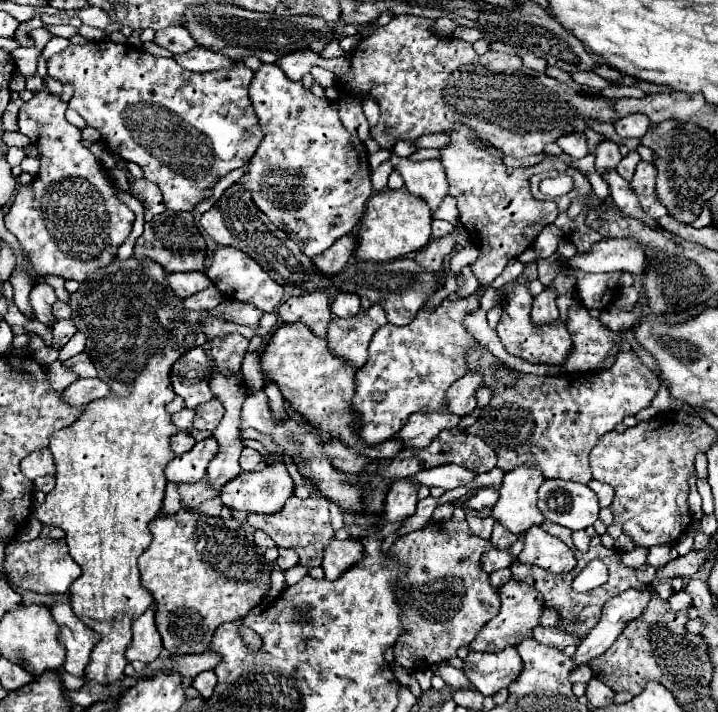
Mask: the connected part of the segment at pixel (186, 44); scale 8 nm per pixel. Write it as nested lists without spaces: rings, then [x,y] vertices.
[[[168,28],[168,30],[160,30],[156,32],[156,38],[154,38],[156,44],[168,48],[172,54],[186,54],[188,50],[196,48],[198,42],[194,38],[190,38],[188,30],[186,28]]]

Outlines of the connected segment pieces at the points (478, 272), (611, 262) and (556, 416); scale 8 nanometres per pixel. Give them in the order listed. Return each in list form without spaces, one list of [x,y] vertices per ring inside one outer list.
[[[456,126],[456,130],[452,130],[448,136],[450,144],[440,148],[440,162],[450,182],[450,196],[458,200],[460,222],[480,252],[478,260],[472,264],[472,272],[484,286],[488,286],[496,276],[502,274],[506,262],[530,248],[540,230],[552,224],[558,216],[558,206],[554,200],[536,200],[530,194],[528,178],[536,172],[546,172],[552,166],[568,164],[548,154],[540,164],[514,170],[504,166],[502,158],[492,156],[490,148],[482,146],[482,140],[476,138],[476,134],[472,134],[472,130],[466,126]]]
[[[610,238],[592,246],[588,254],[568,260],[568,266],[584,272],[630,272],[642,274],[646,270],[646,254],[636,238]]]
[[[634,350],[618,352],[614,364],[600,372],[558,374],[554,378],[522,374],[516,378],[514,386],[504,386],[488,370],[484,380],[488,388],[494,392],[492,400],[486,408],[482,408],[478,420],[470,428],[466,428],[466,432],[472,436],[480,436],[490,448],[496,450],[498,468],[508,472],[522,464],[538,464],[544,478],[562,478],[562,480],[574,480],[582,484],[588,484],[592,480],[588,454],[596,446],[598,438],[614,430],[614,426],[622,422],[624,416],[636,416],[642,408],[650,406],[652,398],[656,396],[660,388],[658,376],[642,364],[642,360],[638,358]]]

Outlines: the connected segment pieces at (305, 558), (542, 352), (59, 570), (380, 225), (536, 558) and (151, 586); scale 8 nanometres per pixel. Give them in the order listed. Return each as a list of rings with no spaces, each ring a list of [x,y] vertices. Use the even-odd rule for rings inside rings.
[[[312,494],[306,500],[292,496],[288,498],[286,506],[278,514],[248,514],[248,524],[252,528],[264,530],[276,542],[276,546],[294,548],[300,556],[300,564],[306,568],[320,566],[322,550],[328,546],[330,538],[334,536],[334,530],[330,526],[330,516],[328,516],[328,502],[318,494]]]
[[[516,282],[504,286],[508,290],[508,306],[502,312],[502,320],[498,324],[498,336],[502,340],[502,344],[506,346],[508,354],[520,356],[532,364],[562,364],[568,356],[568,352],[572,350],[572,340],[570,334],[566,330],[566,326],[562,322],[544,326],[544,328],[536,328],[530,322],[530,306],[532,306],[532,296],[528,294],[526,286],[518,286]]]
[[[36,538],[30,542],[12,542],[6,546],[4,572],[8,580],[22,590],[32,590],[40,594],[66,594],[72,582],[82,574],[80,566],[68,554],[66,540]]]
[[[406,188],[400,190],[380,190],[369,199],[364,214],[358,222],[356,236],[358,246],[354,258],[358,262],[390,262],[402,258],[410,252],[424,248],[430,242],[432,212],[424,200],[412,196]]]
[[[532,526],[526,532],[524,550],[518,556],[518,562],[536,564],[552,574],[564,574],[576,566],[574,552],[560,538],[548,534],[540,526]]]
[[[182,508],[176,514],[160,514],[148,528],[152,532],[152,544],[138,558],[138,566],[142,584],[152,592],[156,602],[154,620],[164,648],[174,656],[206,652],[216,626],[244,618],[254,604],[266,596],[270,588],[270,564],[264,560],[262,550],[254,540],[248,540],[242,530],[230,530],[222,518],[206,516],[202,512]]]

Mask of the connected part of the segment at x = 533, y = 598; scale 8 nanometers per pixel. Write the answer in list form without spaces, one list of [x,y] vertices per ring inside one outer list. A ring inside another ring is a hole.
[[[510,580],[500,588],[500,600],[502,600],[502,608],[500,608],[498,616],[492,618],[480,630],[480,634],[476,634],[476,638],[468,646],[470,652],[500,652],[506,646],[516,646],[524,638],[530,638],[532,628],[538,626],[538,620],[540,620],[542,610],[544,610],[544,600],[542,600],[538,590],[534,590],[532,586],[528,586],[524,582]]]

